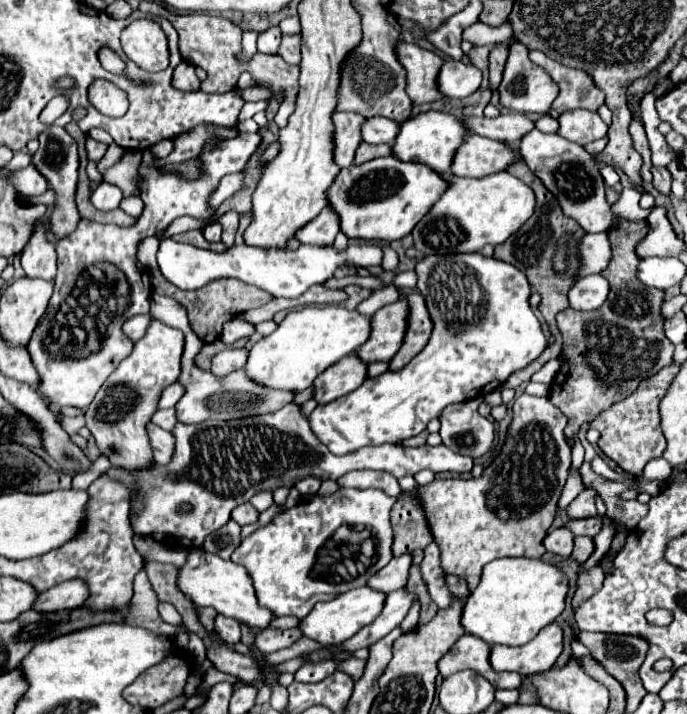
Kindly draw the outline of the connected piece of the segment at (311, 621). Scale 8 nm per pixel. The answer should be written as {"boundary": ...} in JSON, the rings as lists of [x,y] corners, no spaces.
{"boundary":[[[370,586],[350,590],[346,594],[340,594],[334,600],[318,602],[318,606],[314,606],[314,610],[302,620],[300,630],[304,632],[304,636],[320,642],[322,646],[342,644],[346,638],[352,638],[358,630],[362,630],[364,626],[374,622],[376,616],[380,616],[380,612],[384,608],[384,602],[386,602],[386,594],[378,592],[378,590],[370,588]]]}

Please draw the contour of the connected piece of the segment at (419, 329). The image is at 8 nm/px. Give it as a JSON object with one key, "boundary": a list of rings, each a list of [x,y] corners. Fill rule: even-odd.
{"boundary":[[[410,292],[410,294],[406,294],[406,298],[410,302],[410,330],[406,330],[406,338],[404,338],[402,348],[390,360],[390,370],[404,368],[428,344],[430,334],[432,334],[432,326],[434,326],[422,294]]]}

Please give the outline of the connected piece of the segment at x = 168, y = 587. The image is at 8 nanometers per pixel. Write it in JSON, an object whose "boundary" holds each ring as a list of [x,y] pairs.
{"boundary":[[[148,562],[146,566],[148,572],[148,580],[156,592],[156,596],[160,598],[160,602],[170,602],[182,616],[184,626],[190,632],[196,632],[204,644],[210,644],[210,636],[206,634],[206,630],[202,630],[202,626],[198,626],[198,616],[194,616],[194,604],[180,592],[178,588],[178,568],[172,564],[162,564],[162,562]]]}

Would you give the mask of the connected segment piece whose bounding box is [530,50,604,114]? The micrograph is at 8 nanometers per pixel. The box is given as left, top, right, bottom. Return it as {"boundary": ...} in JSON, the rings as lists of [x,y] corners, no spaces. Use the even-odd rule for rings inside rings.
{"boundary":[[[530,50],[530,60],[542,66],[552,76],[552,80],[560,86],[560,96],[552,104],[552,110],[556,114],[562,114],[574,108],[604,104],[602,90],[592,82],[592,78],[584,70],[562,66],[560,62],[548,58],[540,50]]]}

